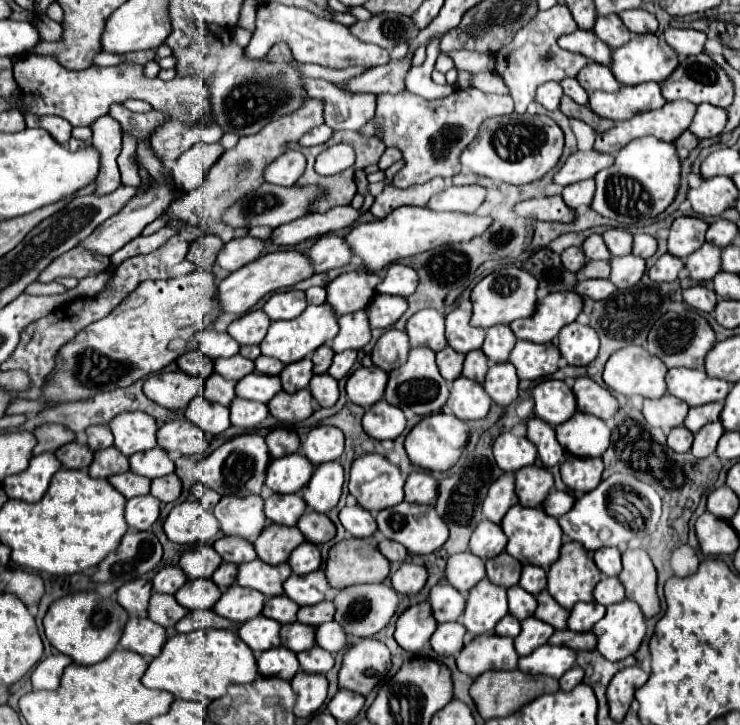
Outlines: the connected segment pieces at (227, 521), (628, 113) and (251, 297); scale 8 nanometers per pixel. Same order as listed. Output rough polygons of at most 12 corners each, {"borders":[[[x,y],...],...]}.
{"borders":[[[223,496],[225,534],[255,540],[267,524],[261,496]],[[657,82],[593,92],[591,110],[615,122],[657,110],[667,100]],[[277,250],[221,280],[223,312],[311,278],[307,254]]]}

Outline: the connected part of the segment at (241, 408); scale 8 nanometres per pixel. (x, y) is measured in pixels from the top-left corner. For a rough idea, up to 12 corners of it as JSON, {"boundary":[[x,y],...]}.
{"boundary":[[235,398],[231,424],[257,428],[269,414],[267,404]]}

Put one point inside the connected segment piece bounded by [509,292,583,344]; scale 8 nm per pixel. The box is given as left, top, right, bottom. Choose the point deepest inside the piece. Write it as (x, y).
(556, 310)

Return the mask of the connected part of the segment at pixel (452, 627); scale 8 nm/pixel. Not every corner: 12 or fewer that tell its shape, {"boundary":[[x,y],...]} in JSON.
{"boundary":[[439,624],[431,646],[439,656],[459,656],[465,626]]}

